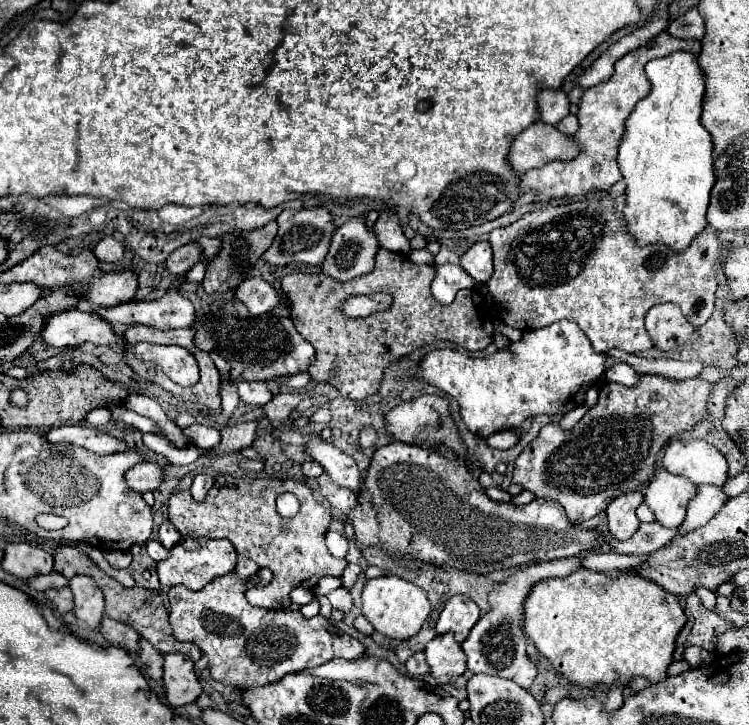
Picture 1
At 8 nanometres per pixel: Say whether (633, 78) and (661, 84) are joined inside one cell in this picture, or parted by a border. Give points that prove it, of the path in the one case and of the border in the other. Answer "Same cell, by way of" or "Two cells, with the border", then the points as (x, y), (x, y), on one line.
Two cells, with the border (635, 107), (651, 90), (651, 82), (645, 73), (645, 65), (650, 60), (664, 57)

